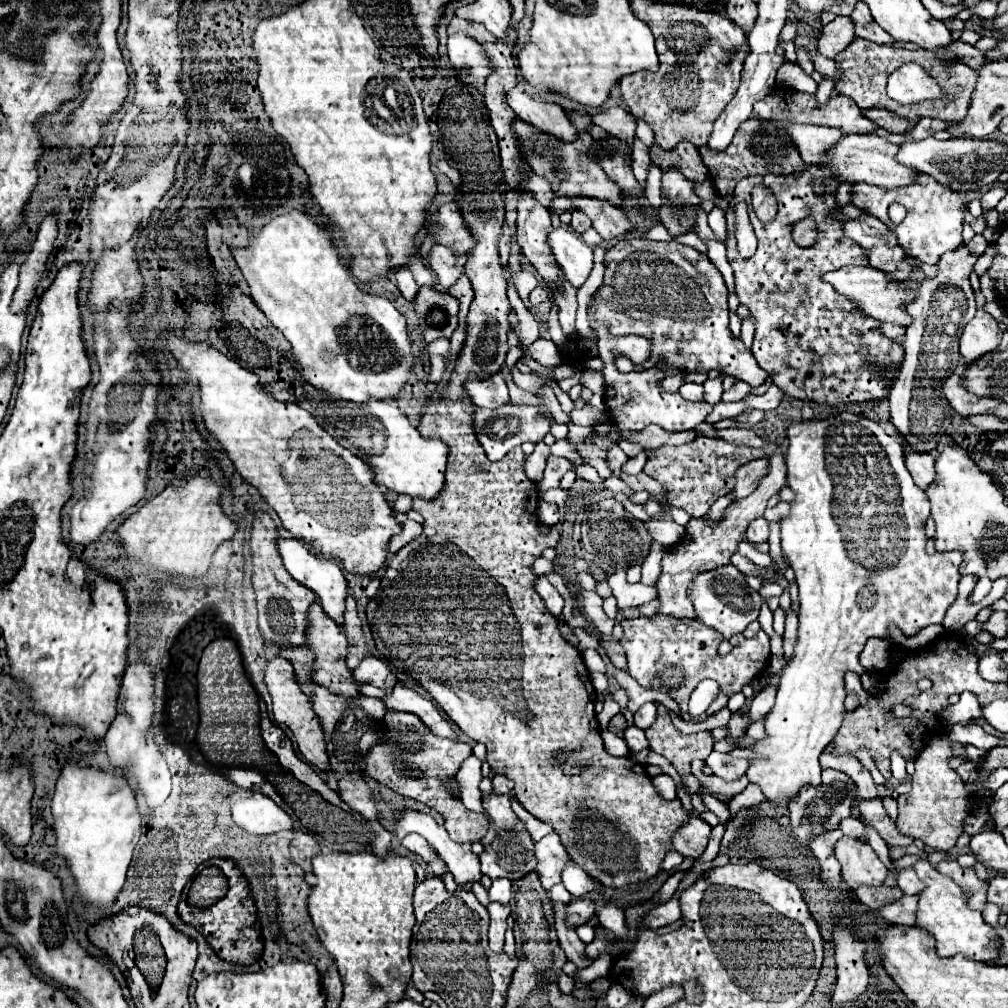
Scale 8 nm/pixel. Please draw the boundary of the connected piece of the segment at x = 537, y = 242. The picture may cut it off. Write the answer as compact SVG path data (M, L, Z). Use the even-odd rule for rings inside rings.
M514 190L516 200L516 240L524 252L524 256L534 264L538 274L542 276L542 286L552 290L558 282L562 270L556 266L554 256L546 244L546 234L550 226L550 212L528 190Z

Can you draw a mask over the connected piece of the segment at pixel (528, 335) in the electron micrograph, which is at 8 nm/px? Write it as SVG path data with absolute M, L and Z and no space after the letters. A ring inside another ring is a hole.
M514 282L508 284L508 298L510 298L512 308L516 308L516 312L518 312L518 320L520 320L518 336L522 340L524 348L526 348L526 346L530 346L536 340L536 336L538 336L538 324L536 324L534 316L530 314L530 310L526 308L526 304L520 300L520 296L518 296L516 288L514 288Z

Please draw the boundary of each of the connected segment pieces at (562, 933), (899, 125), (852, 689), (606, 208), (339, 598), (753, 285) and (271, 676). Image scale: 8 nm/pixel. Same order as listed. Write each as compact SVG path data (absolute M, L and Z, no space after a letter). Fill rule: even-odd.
M554 902L554 926L556 926L556 934L558 934L558 942L562 946L562 950L566 952L566 956L578 966L578 970L586 968L590 964L590 960L584 956L584 942L576 936L574 928L566 924L566 912L564 912L566 904L562 902Z
M864 110L862 114L866 118L870 118L872 122L876 122L876 126L880 126L880 128L892 132L892 134L902 134L908 128L908 120L898 118L896 114L886 112L886 110Z
M848 672L845 675L845 689L847 693L855 693L859 697L860 705L866 704L868 694L862 688L860 676L853 672Z
M570 198L576 210L584 212L590 220L596 232L604 238L618 238L624 232L632 230L632 222L626 218L622 208L612 206L610 202L600 202L596 198Z
M278 538L278 550L280 550L280 558L286 566L286 570L292 574L294 580L298 580L300 584L304 584L306 588L310 588L318 598L320 598L320 604L324 608L324 612L336 622L336 624L342 624L342 612L344 612L344 600L346 600L346 578L344 578L344 572L342 572L342 566L334 560L320 560L316 558L314 554L310 554L302 542L294 540L294 538Z
M811 165L801 173L783 175L786 176L786 186L782 184L782 176L746 176L736 184L734 198L729 203L730 219L726 219L727 238L724 244L728 248L728 262L734 270L738 300L750 310L750 316L754 318L756 332L752 354L760 368L764 368L768 374L774 374L774 384L792 398L814 400L818 404L878 400L886 396L888 386L884 384L888 384L888 378L880 378L880 374L876 374L876 370L868 366L864 334L872 334L872 330L876 330L880 322L860 314L860 310L856 310L856 306L848 298L840 296L826 282L820 282L820 274L828 270L838 270L846 264L866 266L868 254L864 248L856 246L850 238L844 236L842 220L828 216L828 212L838 206L834 200L834 192L840 182L834 182L834 178L830 178L826 192L816 196L812 188L812 174L822 176L830 172ZM758 184L771 188L778 202L778 214L770 224L760 222L750 204L750 194ZM736 202L746 202L750 210L750 222L758 238L758 250L752 258L742 258L736 248ZM806 216L812 216L816 220L818 240L814 242L814 246L802 248L794 244L790 230L794 222ZM832 362L848 362L848 366L834 372Z
M274 656L266 662L266 670L264 670L264 682L268 686L268 692L272 696L272 716L278 724L284 724L292 730L294 738L296 738L296 744L298 744L298 750L300 754L310 762L314 764L316 768L320 770L330 770L328 766L328 756L326 756L326 742L324 742L324 734L322 734L322 726L316 718L316 714L312 712L312 706L308 702L308 696L300 690L298 682L296 682L296 676L294 676L294 670L292 670L292 664L286 660L286 658L280 658L280 656Z

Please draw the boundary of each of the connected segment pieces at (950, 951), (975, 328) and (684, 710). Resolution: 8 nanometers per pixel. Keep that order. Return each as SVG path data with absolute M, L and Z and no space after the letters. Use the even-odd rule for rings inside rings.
M918 860L914 870L926 888L918 894L918 908L916 908L916 926L928 930L936 940L938 956L956 956L962 954L972 960L994 960L998 958L998 946L992 942L996 932L982 920L978 910L968 910L964 906L966 896L962 888L950 878L940 874L928 860Z
M978 308L976 316L964 326L964 332L960 336L960 354L966 362L974 362L986 352L996 350L996 346L1002 340L1002 330L998 322L982 308Z
M656 614L652 618L634 618L634 620L622 620L620 626L624 628L624 636L620 638L620 644L628 658L628 674L644 688L662 688L658 680L658 670L664 666L684 666L684 682L680 690L670 690L670 696L680 706L680 716L686 722L704 722L718 710L722 710L728 704L728 698L734 692L740 692L742 686L754 682L754 678L760 678L770 660L770 638L764 630L760 630L754 638L744 638L742 634L734 634L730 638L732 652L726 656L718 656L718 644L724 638L718 630L712 630L704 626L700 620L678 620L674 616ZM704 678L716 680L722 690L718 698L710 704L710 708L700 716L692 718L688 711L688 702L696 684Z

